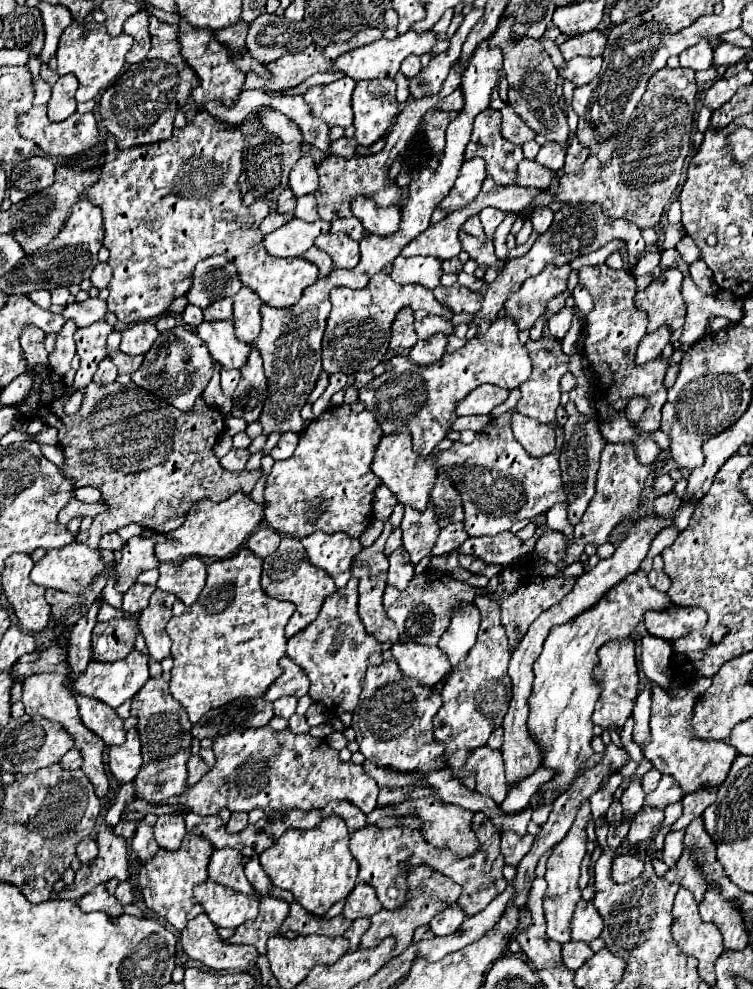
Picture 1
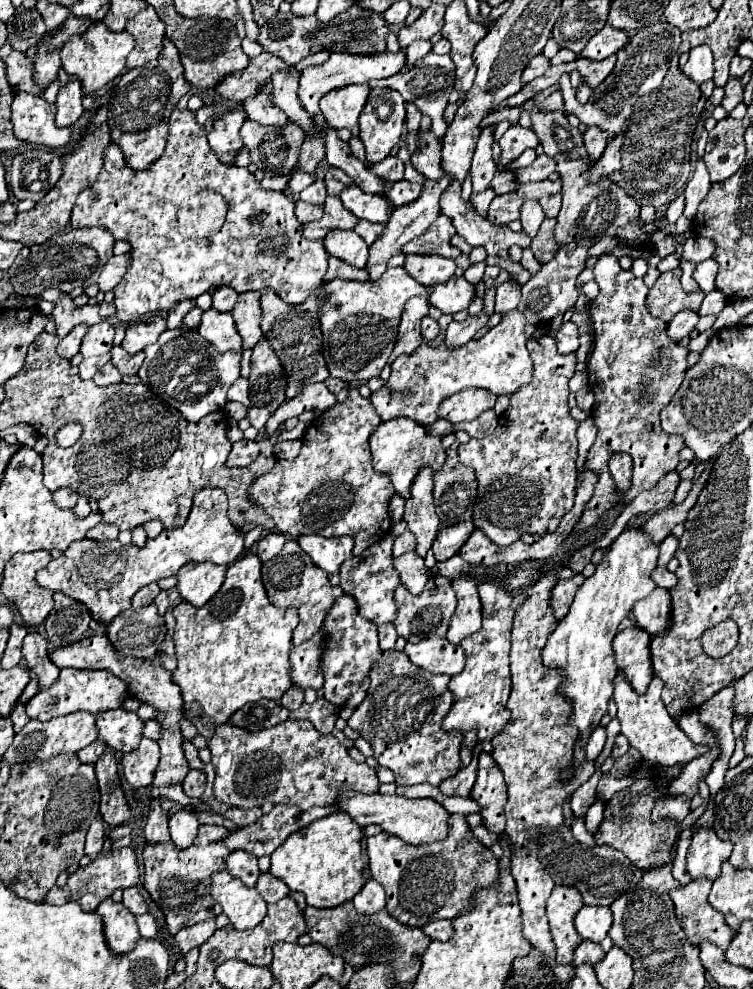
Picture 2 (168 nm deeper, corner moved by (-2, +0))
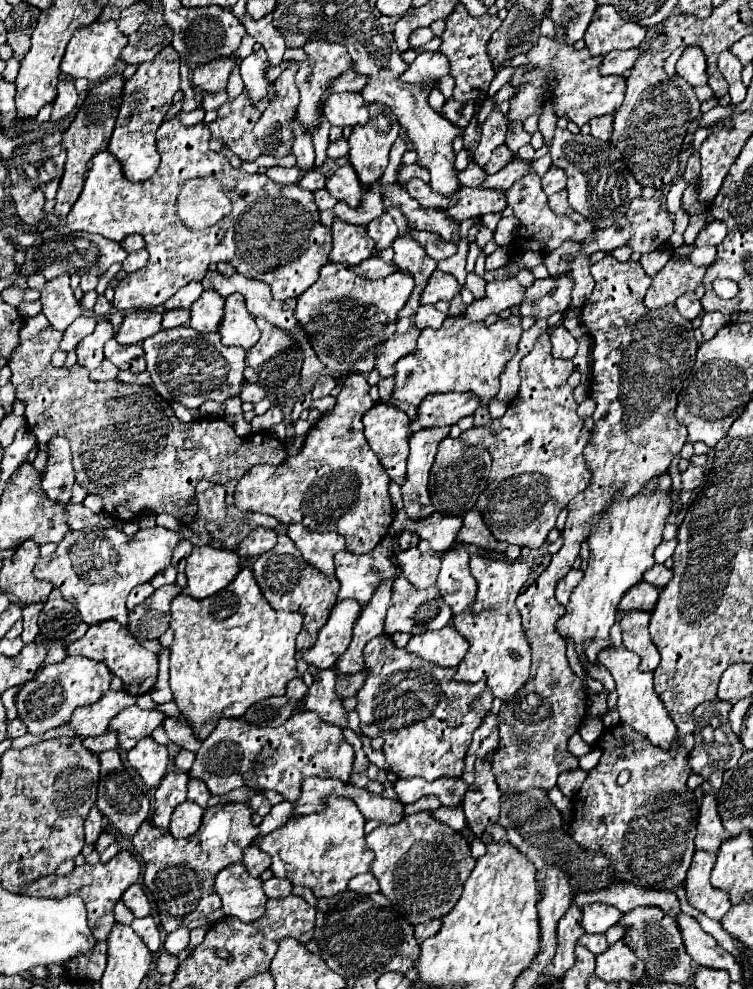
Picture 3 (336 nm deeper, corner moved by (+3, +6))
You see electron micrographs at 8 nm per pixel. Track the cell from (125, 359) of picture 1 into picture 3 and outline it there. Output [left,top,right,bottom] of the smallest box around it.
[104,338,146,372]

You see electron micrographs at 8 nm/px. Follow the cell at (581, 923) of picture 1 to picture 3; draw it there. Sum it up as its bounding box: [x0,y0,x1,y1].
[582,904,622,934]

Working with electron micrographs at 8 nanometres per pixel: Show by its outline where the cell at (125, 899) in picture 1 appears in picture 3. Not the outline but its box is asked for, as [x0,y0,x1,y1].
[122,884,150,918]

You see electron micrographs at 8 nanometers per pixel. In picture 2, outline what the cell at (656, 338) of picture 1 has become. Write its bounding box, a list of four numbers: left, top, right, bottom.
[667,312,699,342]

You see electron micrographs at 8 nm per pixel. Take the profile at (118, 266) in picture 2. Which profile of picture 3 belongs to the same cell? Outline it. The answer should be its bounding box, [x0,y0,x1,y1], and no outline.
[124,248,148,272]

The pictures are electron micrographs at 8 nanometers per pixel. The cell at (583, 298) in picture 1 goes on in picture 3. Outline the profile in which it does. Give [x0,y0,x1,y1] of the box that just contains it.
[542,240,594,308]

